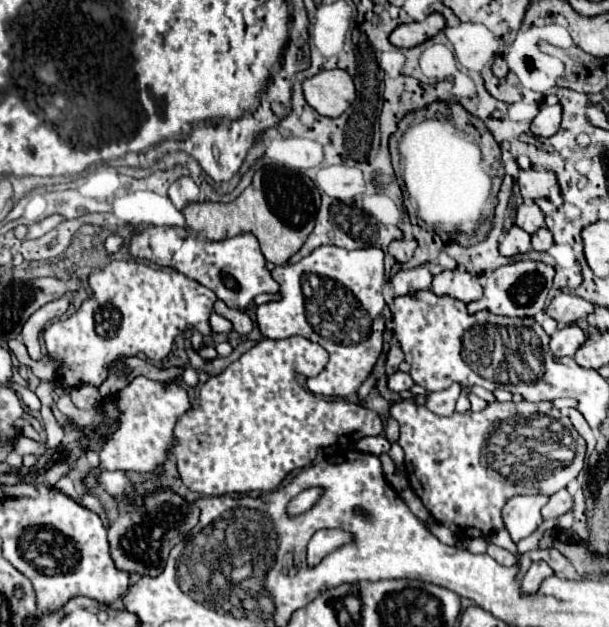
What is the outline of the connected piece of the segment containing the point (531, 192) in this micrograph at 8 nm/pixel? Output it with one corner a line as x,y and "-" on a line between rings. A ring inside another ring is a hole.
528,169
528,171
520,171
518,175
518,185
520,185
520,193
524,199
540,199
540,197
548,197
550,189
556,185
556,175
552,171
536,171
536,169

